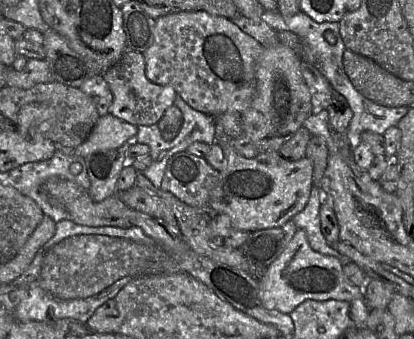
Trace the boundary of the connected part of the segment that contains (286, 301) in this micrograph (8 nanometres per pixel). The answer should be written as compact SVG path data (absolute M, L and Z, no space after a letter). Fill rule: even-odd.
M297 228L294 236L282 253L266 268L259 283L261 304L285 314L292 312L305 300L325 301L329 299L351 302L364 298L363 287L349 283L343 273L342 261L330 255L314 251L307 240L306 232Z

